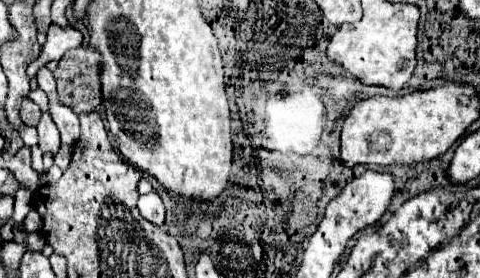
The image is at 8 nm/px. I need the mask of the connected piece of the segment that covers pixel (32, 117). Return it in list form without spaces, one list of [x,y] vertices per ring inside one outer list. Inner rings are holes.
[[[26,99],[26,101],[22,103],[20,115],[22,115],[22,121],[24,121],[26,125],[34,127],[34,125],[38,125],[38,117],[42,115],[42,111],[40,111],[40,107],[38,107],[36,103],[32,103],[30,99]]]

